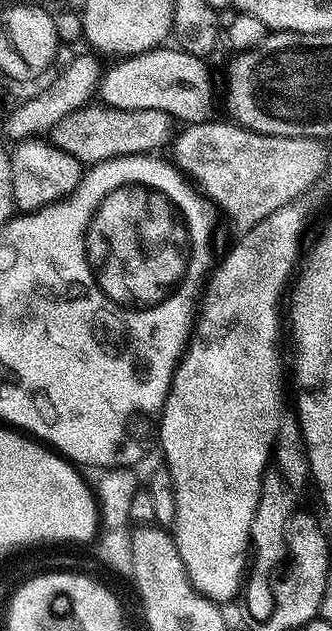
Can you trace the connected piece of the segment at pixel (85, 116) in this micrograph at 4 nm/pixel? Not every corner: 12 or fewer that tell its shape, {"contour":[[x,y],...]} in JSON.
{"contour":[[100,102],[67,114],[51,143],[82,165],[153,154],[174,139],[163,110]]}

